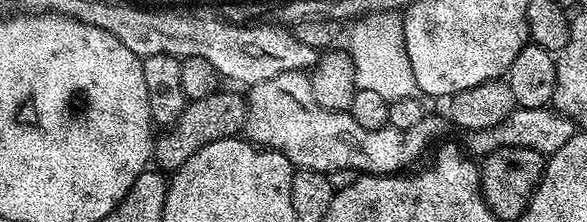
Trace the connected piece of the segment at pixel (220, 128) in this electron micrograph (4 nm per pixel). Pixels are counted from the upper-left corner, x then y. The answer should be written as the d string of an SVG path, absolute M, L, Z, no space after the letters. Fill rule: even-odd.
M217 90L206 94L206 98L198 98L185 103L184 113L176 119L176 123L167 129L168 137L165 140L157 139L154 144L154 160L161 169L175 170L200 149L201 145L220 140L223 136L237 135L240 127L247 125L250 120L250 104L236 92Z

